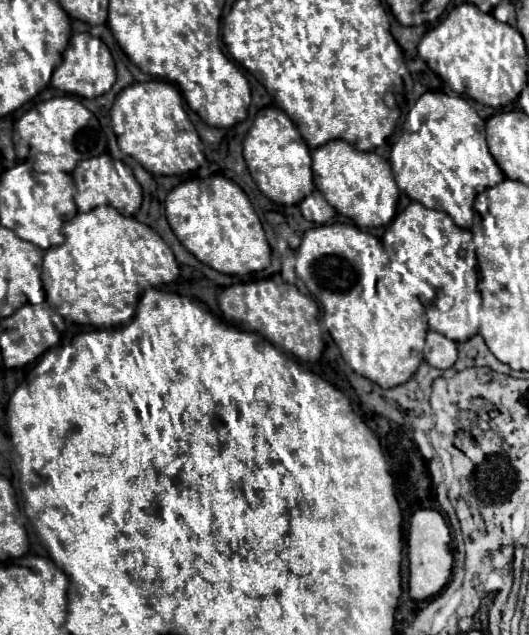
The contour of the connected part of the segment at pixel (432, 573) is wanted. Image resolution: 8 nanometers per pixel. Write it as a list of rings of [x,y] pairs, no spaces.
[[[418,509],[410,519],[408,533],[408,561],[410,561],[410,597],[424,601],[442,591],[452,575],[452,547],[450,529],[444,517],[434,509]]]

